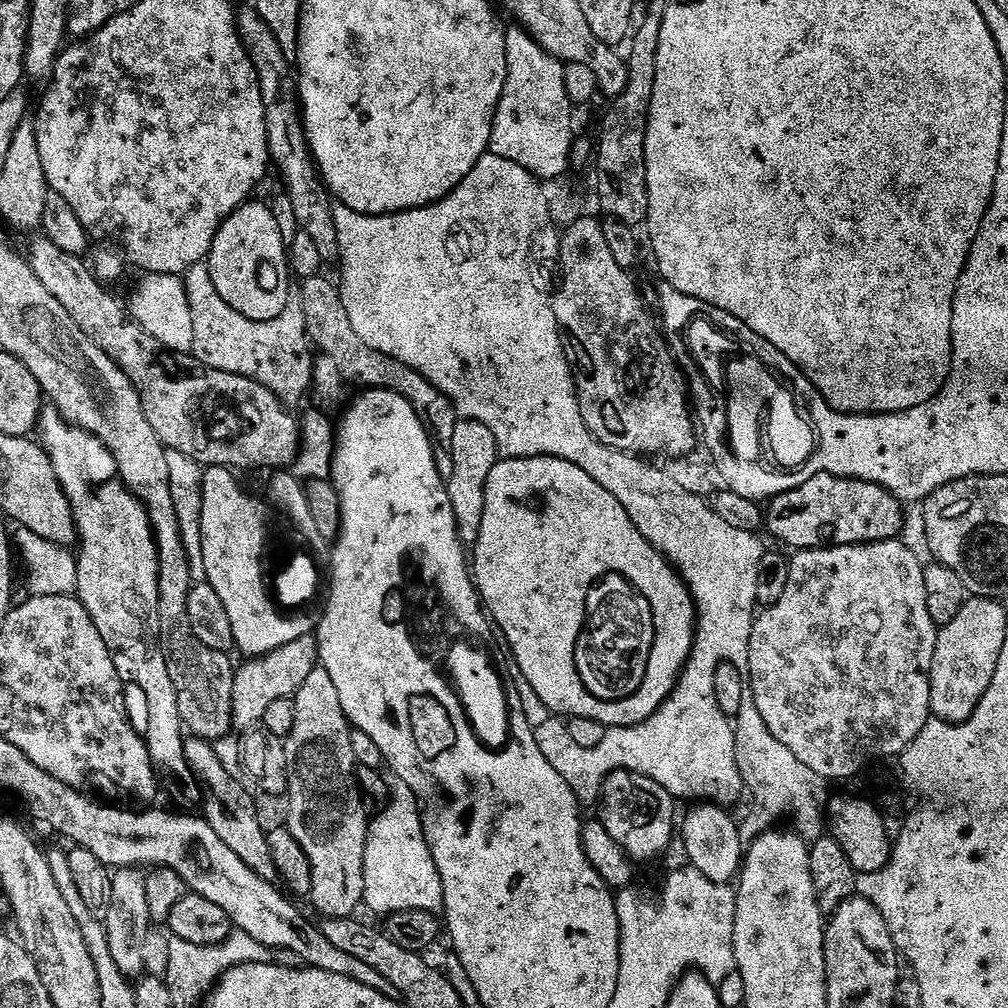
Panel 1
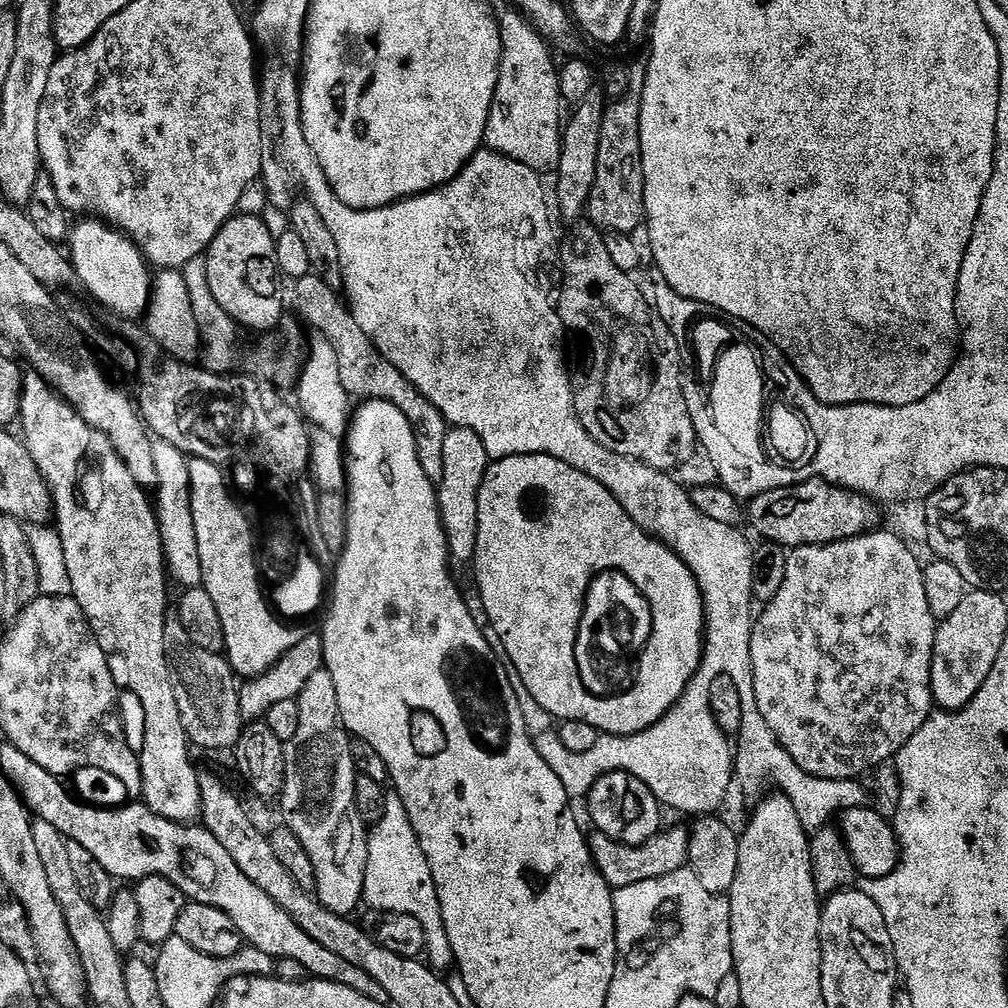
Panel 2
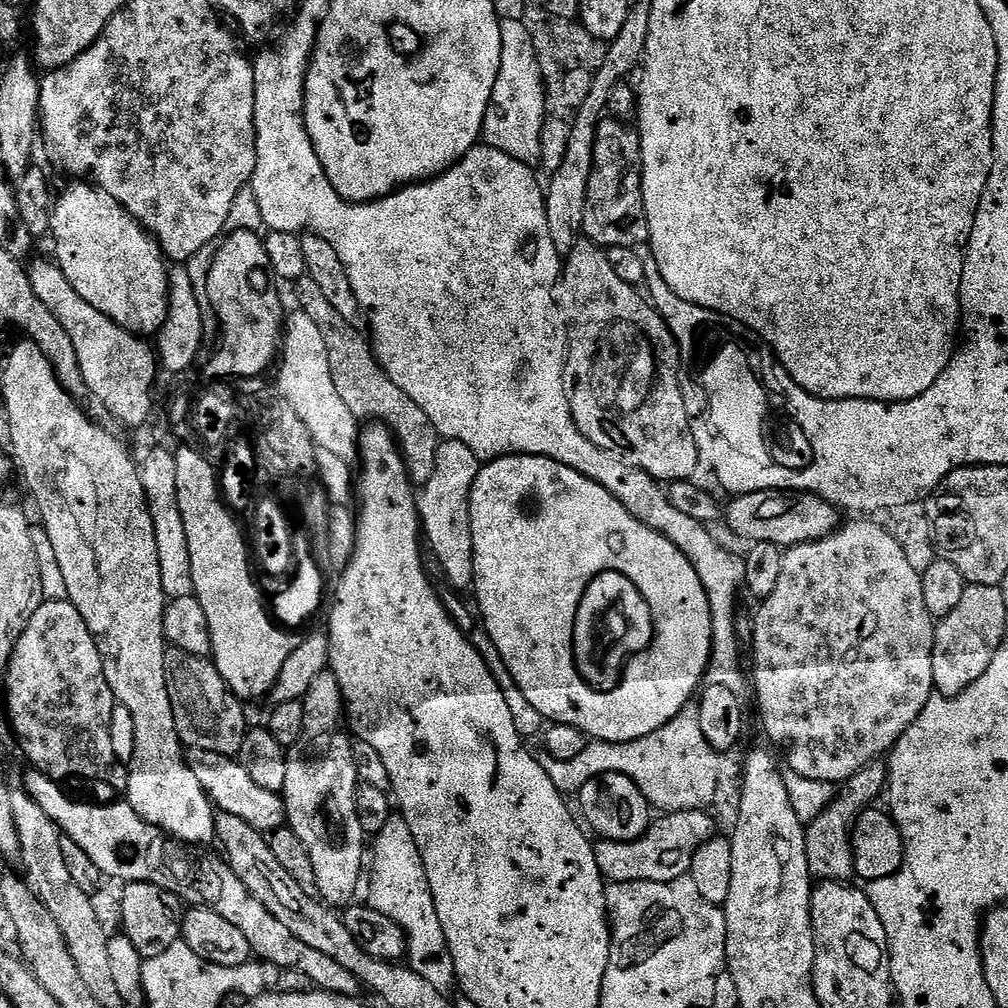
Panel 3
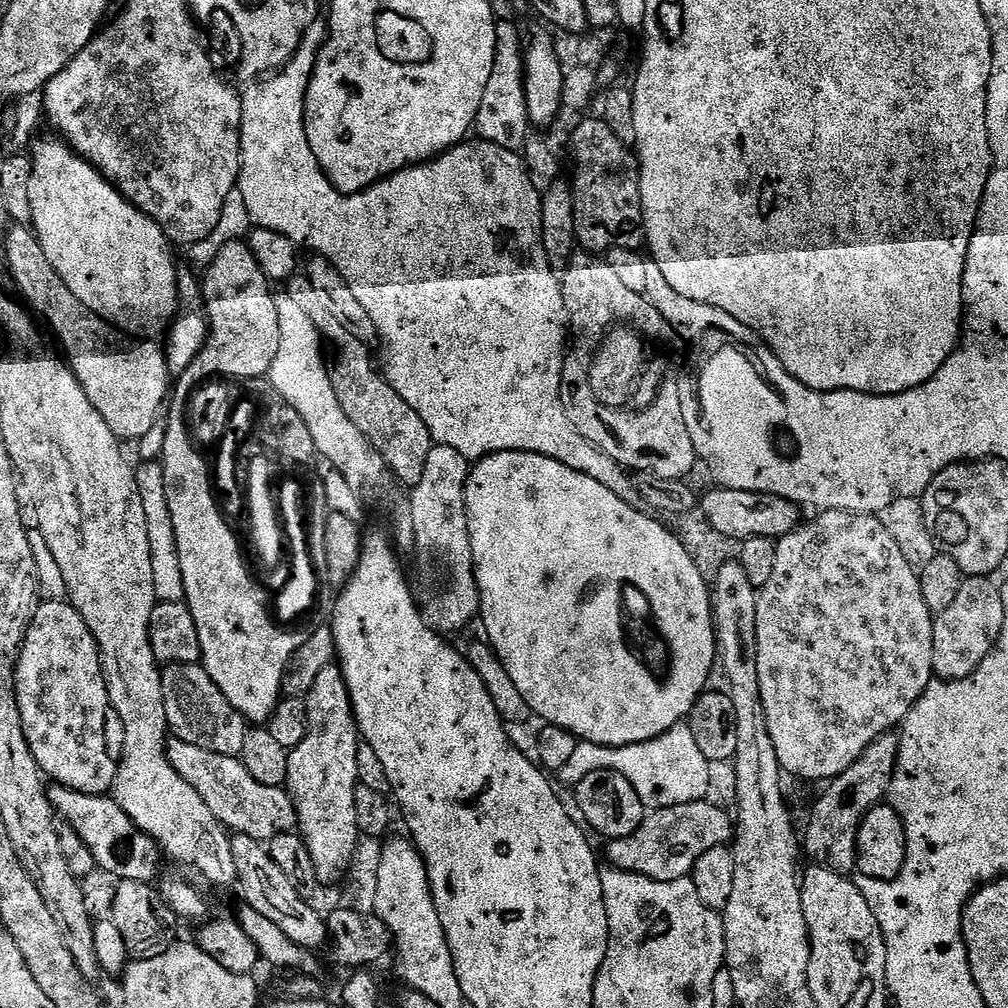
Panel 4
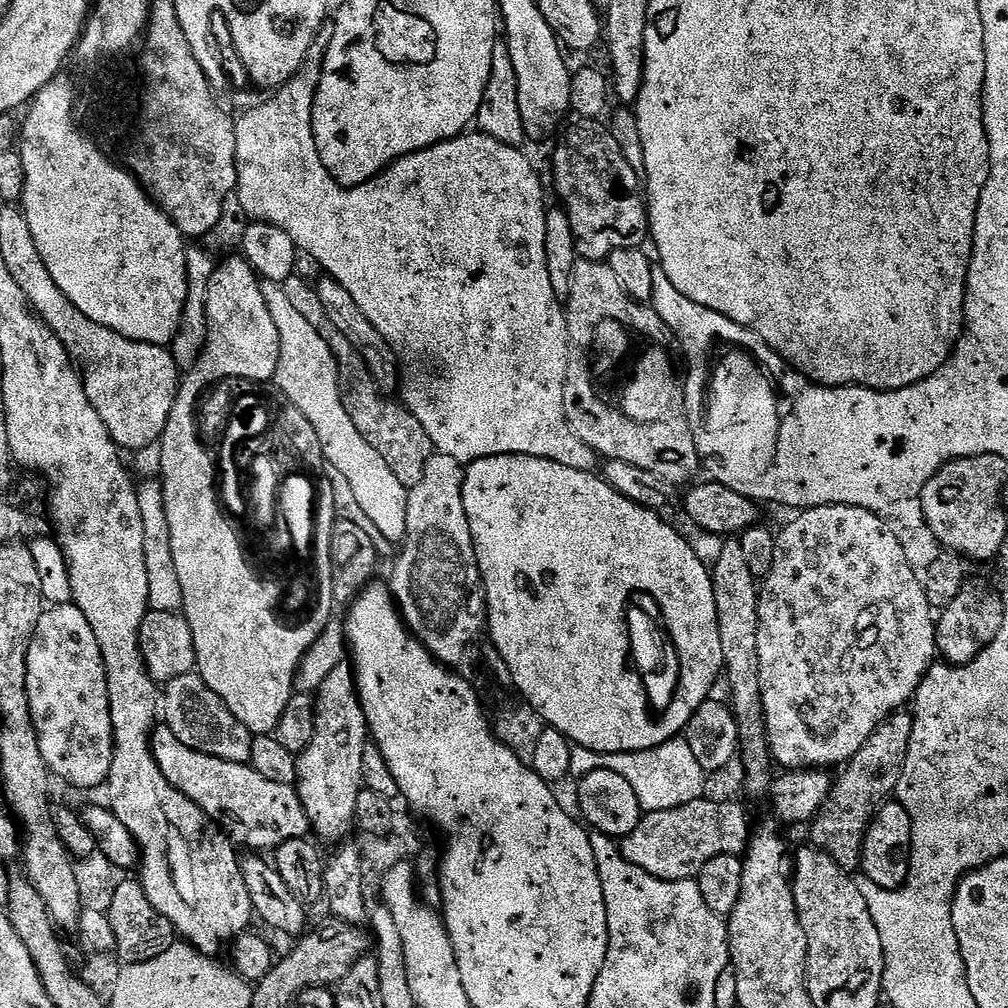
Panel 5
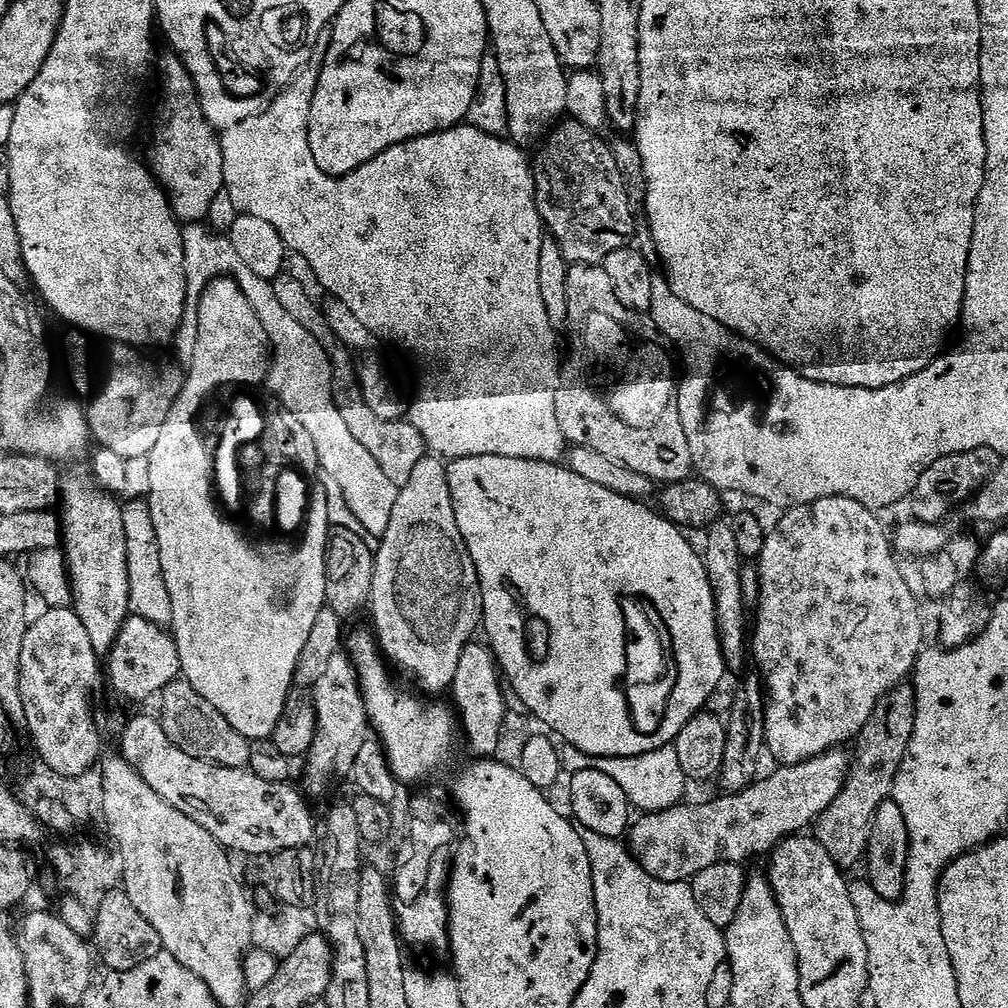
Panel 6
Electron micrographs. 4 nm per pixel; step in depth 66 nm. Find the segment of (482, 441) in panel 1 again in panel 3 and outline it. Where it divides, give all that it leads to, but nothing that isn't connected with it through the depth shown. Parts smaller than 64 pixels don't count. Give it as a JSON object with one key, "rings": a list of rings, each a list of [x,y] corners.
{"rings":[[[441,439],[434,462],[434,474],[422,485],[418,496],[422,536],[432,547],[444,576],[456,588],[464,588],[473,583],[474,538],[470,526],[470,490],[474,478],[480,473],[482,461],[466,446],[457,440]]]}

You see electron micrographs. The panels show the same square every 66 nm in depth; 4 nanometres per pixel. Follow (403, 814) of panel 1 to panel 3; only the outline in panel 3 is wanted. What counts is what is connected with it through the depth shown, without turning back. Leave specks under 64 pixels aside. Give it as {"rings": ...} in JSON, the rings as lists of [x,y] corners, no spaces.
{"rings":[[[392,814],[382,830],[374,836],[374,842],[376,845],[370,848],[372,885],[368,888],[367,903],[374,910],[386,914],[386,918],[394,918],[396,925],[404,931],[408,937],[406,960],[411,968],[422,974],[430,986],[447,993],[448,987],[456,984],[454,958],[450,954],[446,934],[442,934],[438,910],[434,910],[426,866],[422,866],[422,854],[418,854],[414,834],[410,834],[410,826],[406,826],[403,816]]]}

